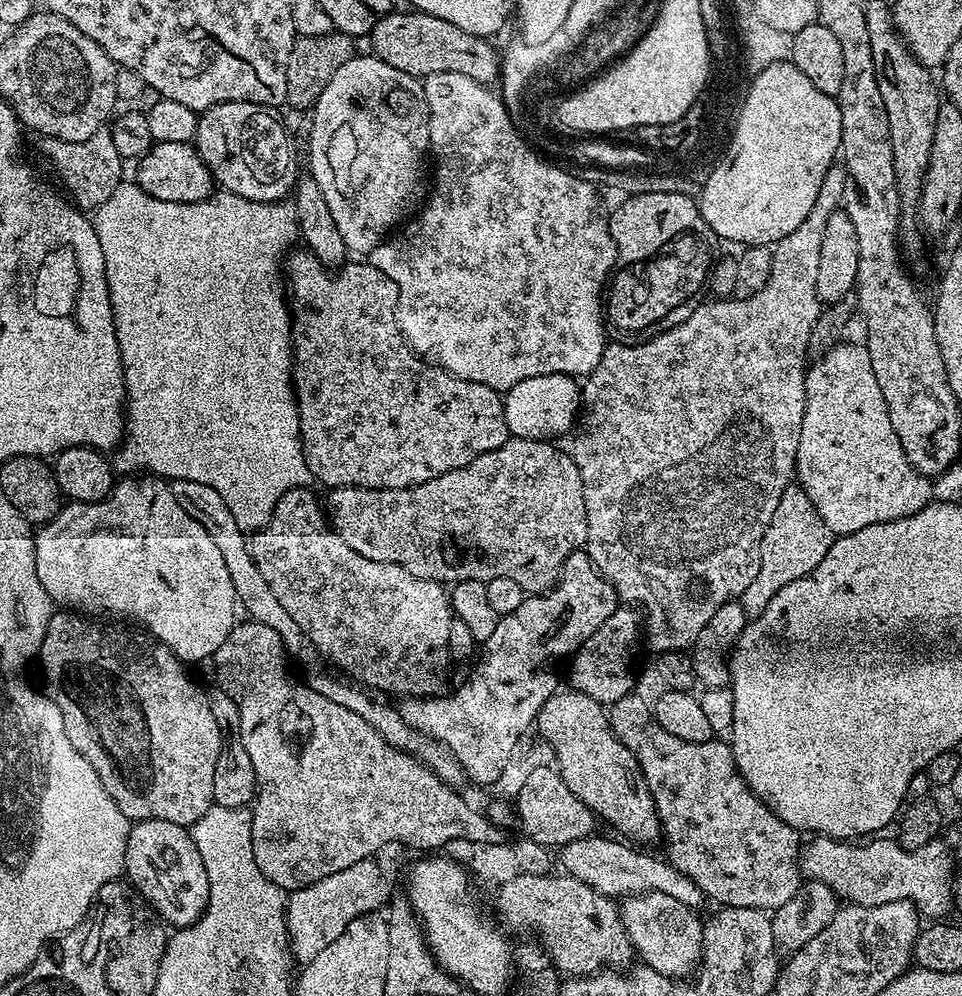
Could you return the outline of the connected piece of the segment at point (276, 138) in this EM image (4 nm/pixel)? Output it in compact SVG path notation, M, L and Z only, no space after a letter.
M227 100L215 104L199 113L196 121L194 147L197 154L206 162L213 181L223 191L233 192L247 200L274 204L285 199L293 191L298 179L296 172L296 152L288 132L271 116L269 109L262 104L252 104L248 100Z

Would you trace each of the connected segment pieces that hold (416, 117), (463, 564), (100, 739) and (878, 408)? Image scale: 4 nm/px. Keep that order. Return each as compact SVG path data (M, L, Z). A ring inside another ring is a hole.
M357 54L353 56L350 62L346 62L346 66L339 68L338 74L334 74L334 78L330 78L330 86L326 86L326 90L322 90L318 102L311 109L312 133L308 136L307 171L314 178L314 182L318 182L319 188L322 189L322 194L326 197L326 203L330 206L330 215L334 217L334 222L342 234L342 242L346 242L349 253L352 254L356 254L356 252L371 254L393 229L403 225L423 205L426 199L424 156L426 160L430 152L430 114L426 106L423 83L417 77L406 74L394 66L386 66L386 62L382 62L374 54L367 55Z
M509 438L502 446L498 446L498 450L490 450L486 454L478 454L478 458L474 458L474 462L470 462L466 466L462 466L458 470L450 470L446 474L442 474L438 478L430 478L430 482L422 482L415 484L409 488L333 488L326 496L326 515L330 521L331 527L342 538L342 542L346 542L346 546L350 546L352 550L358 550L358 554L362 554L362 558L370 558L374 562L382 562L383 564L397 564L406 570L410 570L410 574L414 574L414 578L422 578L423 580L439 580L441 582L459 582L461 580L482 580L487 582L494 578L514 578L519 586L524 588L528 594L543 594L550 588L555 588L560 573L564 570L566 558L570 558L572 552L579 552L587 545L588 542L588 523L586 522L586 498L584 497L584 487L582 486L582 474L580 468L574 462L574 458L567 451L564 452L560 448L555 448L555 443L546 440L518 440Z
M72 610L53 611L50 622L46 626L46 634L42 638L42 646L38 663L44 671L44 680L48 683L46 694L62 710L62 726L66 726L66 734L70 742L94 766L94 774L102 782L106 794L114 798L118 810L129 822L137 820L161 820L162 822L174 822L178 826L188 828L198 822L200 818L214 807L212 795L214 794L214 766L218 762L220 748L224 745L224 737L218 730L218 722L214 722L214 714L210 710L207 691L192 681L192 676L187 672L185 661L180 660L169 650L165 644L160 643L154 637L149 636L143 630L132 630L136 632L123 632L120 628L107 628L107 623L97 622L84 614L77 614Z
M841 342L805 373L796 480L835 535L921 512L933 501L931 479L914 471L890 423L867 347Z

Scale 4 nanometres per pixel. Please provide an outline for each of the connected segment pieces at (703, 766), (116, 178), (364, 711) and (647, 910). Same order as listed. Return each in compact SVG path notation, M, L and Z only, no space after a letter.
M633 694L622 698L618 702L614 702L610 706L610 719L612 721L612 732L622 741L627 748L634 754L634 758L638 758L642 774L648 783L650 794L654 798L654 806L656 813L660 819L660 831L663 839L668 839L668 853L666 859L669 864L673 864L682 874L686 874L686 878L690 878L697 886L704 891L705 897L709 901L717 900L717 905L725 908L762 908L765 910L775 910L786 906L786 902L790 902L795 898L796 892L800 889L802 877L800 874L800 850L802 847L801 833L797 832L786 822L782 822L775 816L762 801L755 796L750 790L750 786L742 778L740 771L736 769L736 763L732 757L732 749L727 743L719 744L716 738L707 740L706 742L686 742L682 738L678 738L674 734L670 734L665 730L660 721L656 719L650 704L647 704L639 694Z
M111 131L95 132L90 138L86 138L86 142L66 142L48 138L43 143L44 156L52 163L52 168L60 179L59 187L66 193L67 199L85 214L95 213L122 182L120 176L122 158L114 147Z
M189 479L171 481L169 488L182 510L186 511L190 518L194 518L206 530L213 539L214 546L221 551L222 558L225 559L226 570L229 571L231 582L234 585L237 603L241 609L247 611L245 613L249 619L261 622L264 626L269 626L270 629L277 631L278 636L283 640L284 651L295 660L295 663L297 660L302 668L301 675L307 687L314 690L315 693L322 694L324 698L329 698L330 702L335 702L338 706L345 706L346 709L358 714L360 718L365 718L370 726L374 726L378 730L380 736L386 738L388 744L415 756L432 772L438 774L440 780L453 786L460 785L459 783L464 780L460 764L443 745L410 727L402 718L399 709L393 705L390 707L382 702L371 700L368 696L370 694L365 689L351 681L345 680L346 682L344 682L325 670L326 666L328 667L325 657L310 641L309 636L302 630L302 626L298 625L290 614L287 614L282 604L278 602L278 598L274 597L274 592L267 585L266 578L263 577L253 560L247 535L238 526L237 519L234 518L234 514L230 513L230 508L226 506L226 502L223 501L218 490L214 490L212 486L203 485L202 482L190 482Z
M649 892L627 897L619 910L635 955L647 967L673 978L688 978L697 971L704 951L704 924L696 917L697 909L687 908L670 894Z

